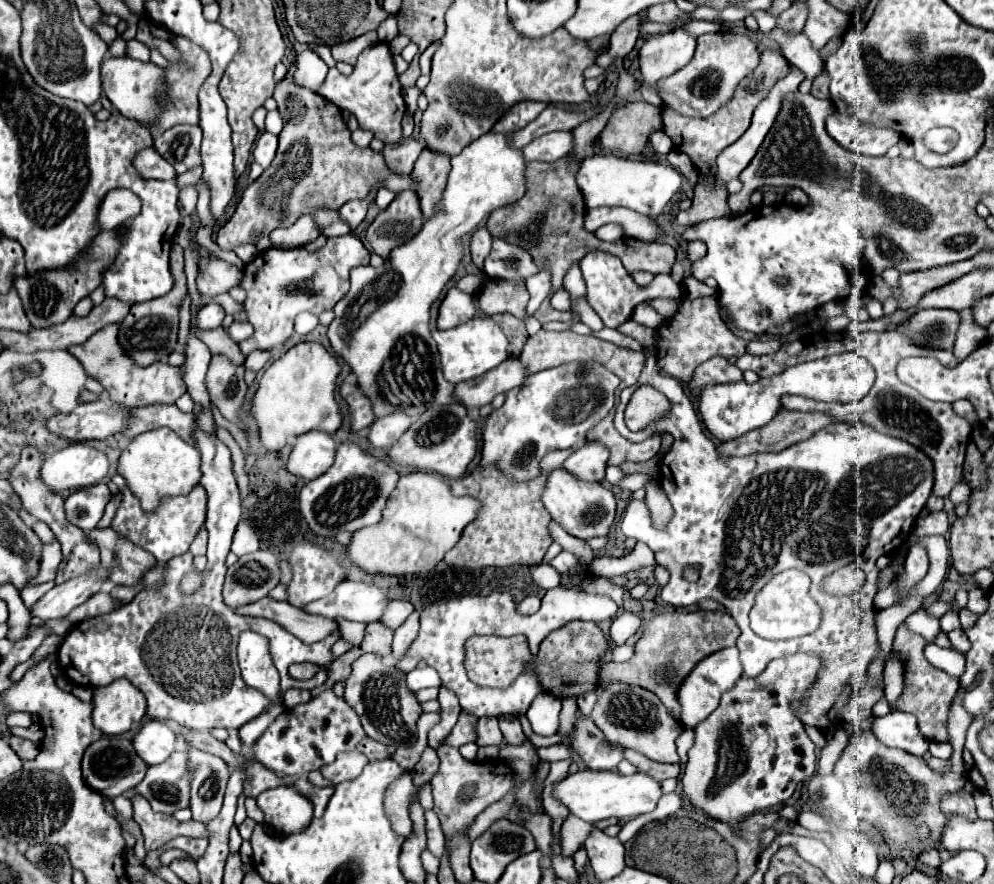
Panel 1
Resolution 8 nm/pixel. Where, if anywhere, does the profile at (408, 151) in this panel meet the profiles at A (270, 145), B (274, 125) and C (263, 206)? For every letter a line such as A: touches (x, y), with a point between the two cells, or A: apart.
A: apart
B: apart
C: touches (390, 168)

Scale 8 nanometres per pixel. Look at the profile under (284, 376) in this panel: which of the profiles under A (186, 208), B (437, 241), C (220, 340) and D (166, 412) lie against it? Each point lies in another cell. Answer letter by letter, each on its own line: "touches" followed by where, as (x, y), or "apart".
A: apart
B: touches (335, 355)
C: apart
D: apart

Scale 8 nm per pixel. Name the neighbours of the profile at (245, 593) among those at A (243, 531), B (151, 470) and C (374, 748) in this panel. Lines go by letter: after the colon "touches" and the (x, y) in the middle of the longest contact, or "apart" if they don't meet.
A: touches (248, 553)
B: apart
C: apart

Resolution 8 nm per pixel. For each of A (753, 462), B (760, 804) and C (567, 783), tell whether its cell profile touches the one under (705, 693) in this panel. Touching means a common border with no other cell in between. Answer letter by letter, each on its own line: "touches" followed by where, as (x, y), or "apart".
A: touches (739, 660)
B: touches (719, 701)
C: apart

